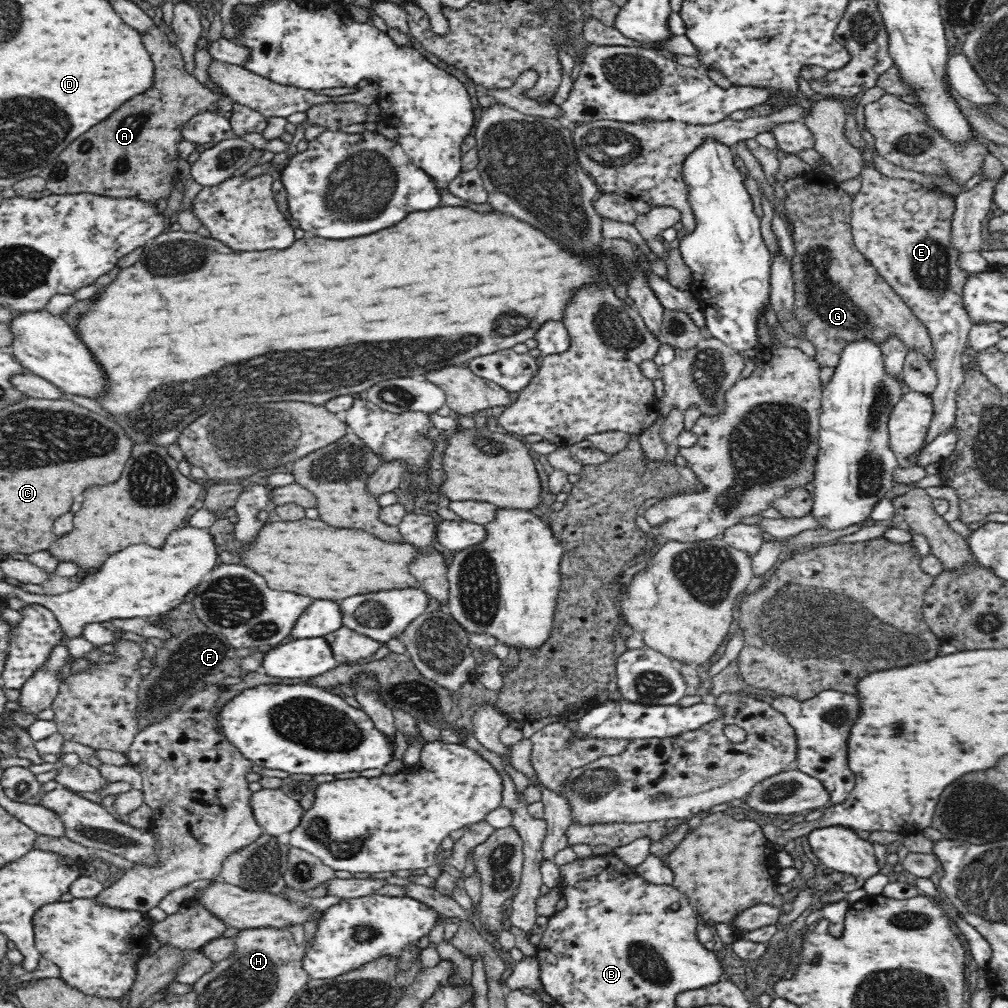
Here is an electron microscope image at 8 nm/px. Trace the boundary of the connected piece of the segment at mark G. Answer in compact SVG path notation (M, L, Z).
M815 172L788 178L783 189L788 194L785 201L788 226L792 232L795 250L791 257L793 303L791 314L797 322L800 337L810 341L816 351L816 362L821 367L836 366L842 348L852 340L876 340L882 344L888 335L898 335L909 350L918 350L932 361L932 343L924 323L912 312L912 309L894 291L894 288L877 272L873 264L857 250L852 233L852 214L855 194L849 194L840 188L834 178L826 173Z

